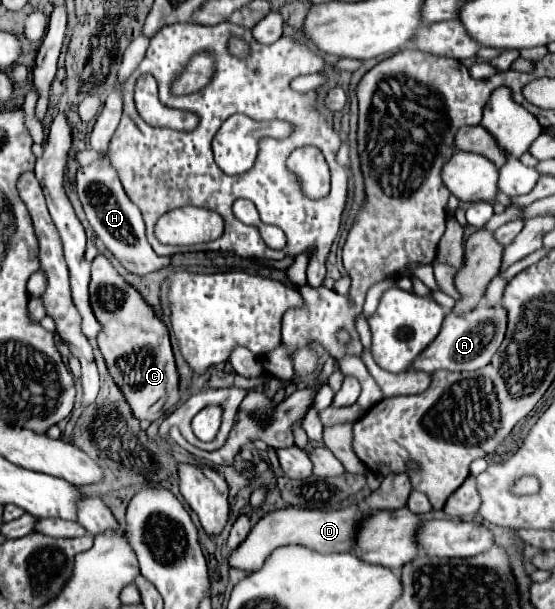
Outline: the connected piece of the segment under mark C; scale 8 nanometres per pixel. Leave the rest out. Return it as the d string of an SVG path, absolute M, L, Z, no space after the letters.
M97 255L91 263L91 307L99 323L105 327L99 335L99 347L107 361L109 373L121 387L125 399L139 419L155 421L173 409L171 397L179 397L179 375L167 325L155 315L155 309L141 293L125 283L107 257Z

